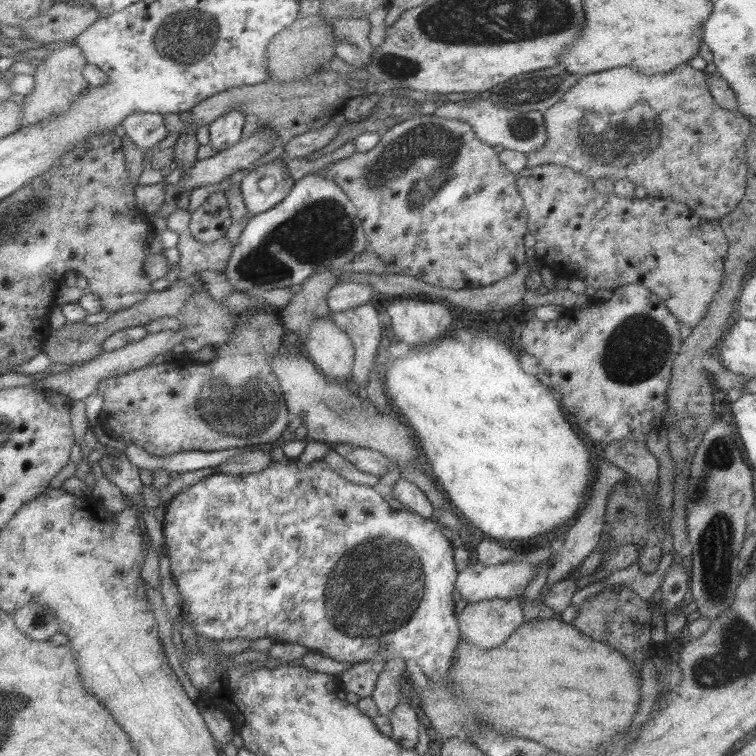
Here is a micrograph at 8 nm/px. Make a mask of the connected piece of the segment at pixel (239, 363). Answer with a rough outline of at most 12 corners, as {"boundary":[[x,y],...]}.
{"boundary":[[277,311],[227,347],[101,380],[101,418],[155,457],[272,443]]}

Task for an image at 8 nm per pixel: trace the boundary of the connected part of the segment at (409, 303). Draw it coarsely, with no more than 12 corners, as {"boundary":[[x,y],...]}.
{"boundary":[[395,297],[386,312],[395,336],[415,348],[445,337],[443,301]]}

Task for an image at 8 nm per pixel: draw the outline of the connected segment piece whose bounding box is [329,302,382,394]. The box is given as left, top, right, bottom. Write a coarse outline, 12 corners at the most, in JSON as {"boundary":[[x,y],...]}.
{"boundary":[[369,302],[329,319],[351,339],[349,382],[366,389],[382,323]]}

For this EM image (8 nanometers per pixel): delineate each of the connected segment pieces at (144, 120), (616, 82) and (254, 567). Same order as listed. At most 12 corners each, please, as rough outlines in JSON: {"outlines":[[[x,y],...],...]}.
{"outlines":[[[133,112],[121,120],[143,152],[168,135],[162,114]],[[688,63],[581,75],[526,168],[718,221],[753,121]],[[322,459],[165,504],[215,641],[447,684],[454,548]]]}

